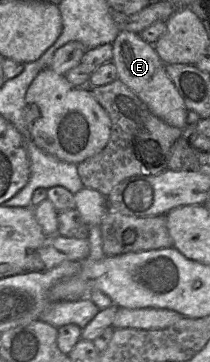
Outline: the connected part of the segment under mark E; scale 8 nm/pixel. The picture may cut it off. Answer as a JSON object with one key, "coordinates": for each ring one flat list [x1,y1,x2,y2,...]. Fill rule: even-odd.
{"coordinates":[[121,30,113,42,112,61,116,66,118,79,139,97,155,116,181,130,187,126,189,110,152,44,145,42,139,33]]}

